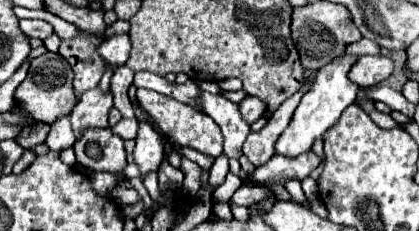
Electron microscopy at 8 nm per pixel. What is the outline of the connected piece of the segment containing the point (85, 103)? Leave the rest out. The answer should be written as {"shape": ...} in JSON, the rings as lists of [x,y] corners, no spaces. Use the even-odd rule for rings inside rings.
{"shape":[[[99,86],[87,90],[73,114],[69,116],[71,124],[73,124],[73,130],[75,130],[75,136],[79,138],[81,136],[81,130],[83,128],[107,128],[107,116],[109,116],[109,110],[113,108],[113,92],[103,92]]]}

